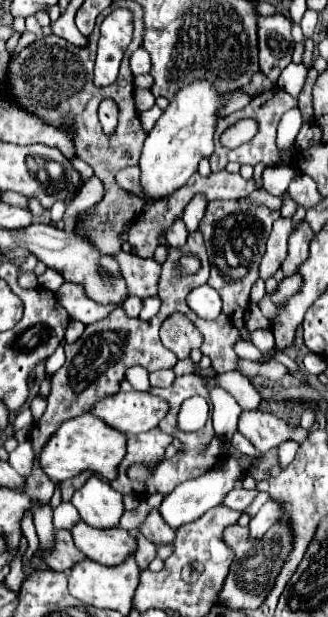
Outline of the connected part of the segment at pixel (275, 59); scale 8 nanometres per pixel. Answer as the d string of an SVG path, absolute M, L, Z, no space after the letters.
M258 16L258 48L260 68L276 82L280 72L292 62L294 40L290 34L292 22L282 16Z

